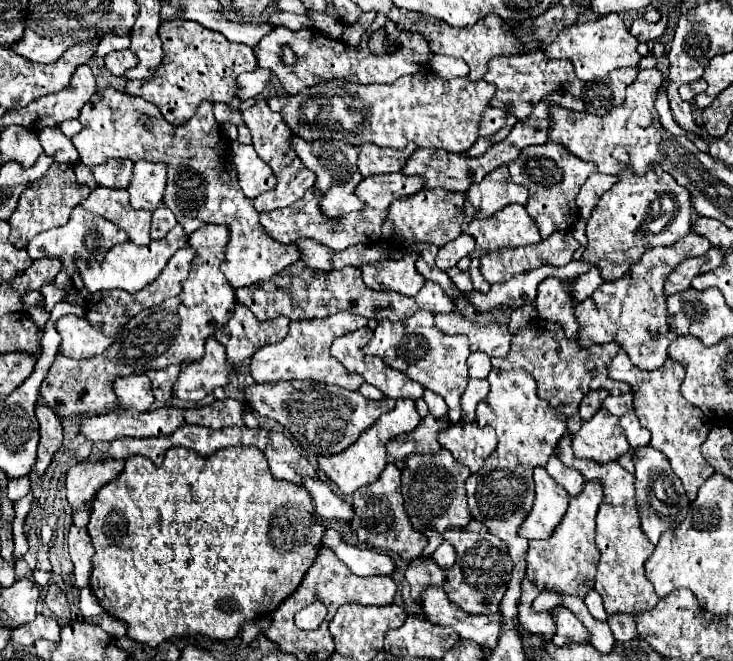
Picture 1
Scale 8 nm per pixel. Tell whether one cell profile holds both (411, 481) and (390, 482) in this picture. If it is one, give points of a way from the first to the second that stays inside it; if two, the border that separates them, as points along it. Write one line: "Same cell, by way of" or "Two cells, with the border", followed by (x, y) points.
Two cells, with the border (401, 471), (401, 493), (406, 514), (412, 523), (412, 528), (424, 533)

